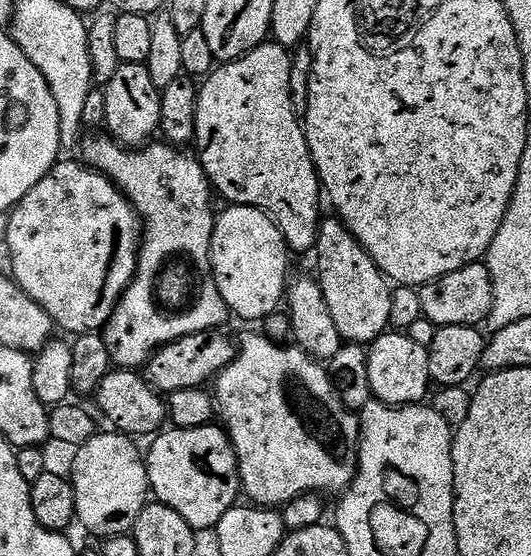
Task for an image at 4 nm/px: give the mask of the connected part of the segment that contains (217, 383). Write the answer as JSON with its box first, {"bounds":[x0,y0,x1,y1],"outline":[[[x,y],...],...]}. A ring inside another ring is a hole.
{"bounds":[212,334,360,506],"outline":[[[265,334],[259,336],[246,336],[237,345],[234,361],[213,381],[212,400],[216,405],[216,412],[222,415],[221,423],[224,425],[226,435],[229,436],[232,446],[238,455],[238,473],[242,479],[242,492],[250,495],[258,506],[285,506],[297,496],[307,494],[327,494],[335,492],[341,494],[350,487],[354,475],[358,472],[358,437],[360,435],[360,420],[351,409],[347,408],[336,387],[335,381],[330,379],[329,371],[314,357],[307,354],[304,349],[297,346],[285,348],[285,343],[271,340]]]}

